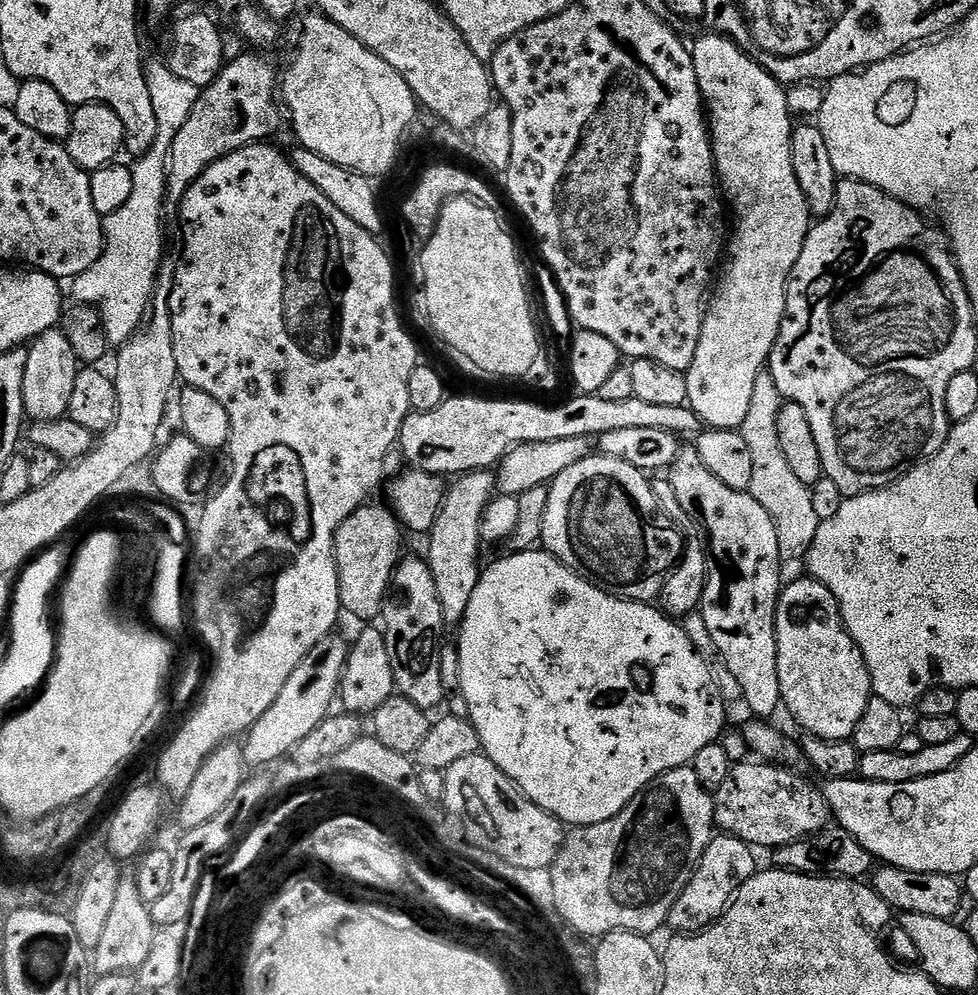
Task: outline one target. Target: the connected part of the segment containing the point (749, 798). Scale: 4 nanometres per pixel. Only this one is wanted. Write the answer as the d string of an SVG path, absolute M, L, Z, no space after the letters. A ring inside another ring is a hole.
M752 763L732 765L726 782L714 794L716 828L723 835L738 838L756 850L775 850L829 827L833 815L819 787L812 788L810 781L788 768L779 768L779 763Z

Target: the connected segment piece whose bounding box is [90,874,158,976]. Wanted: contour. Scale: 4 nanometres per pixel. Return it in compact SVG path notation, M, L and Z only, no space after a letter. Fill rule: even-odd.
M121 875L118 882L118 894L110 905L110 915L106 917L106 926L102 929L102 938L91 953L90 960L100 976L109 976L119 972L135 973L146 962L154 947L154 934L157 931L149 905L142 902L142 894L138 894L138 882L135 875Z

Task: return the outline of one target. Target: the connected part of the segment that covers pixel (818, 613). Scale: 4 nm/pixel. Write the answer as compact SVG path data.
M803 578L785 587L776 603L776 641L778 642L778 686L783 707L804 727L809 736L826 738L827 740L847 740L854 734L854 726L858 726L858 718L866 710L866 702L872 697L872 679L868 673L866 662L862 658L862 650L852 640L852 636L844 629L844 621L840 619L840 607L830 594L830 590L821 580Z

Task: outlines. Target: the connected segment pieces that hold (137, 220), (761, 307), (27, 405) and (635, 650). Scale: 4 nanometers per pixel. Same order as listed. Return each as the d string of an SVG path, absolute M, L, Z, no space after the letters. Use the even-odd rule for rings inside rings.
M163 62L149 63L144 69L146 86L150 86L150 102L154 102L154 118L158 118L158 135L150 150L131 165L134 174L134 187L130 199L122 210L103 217L104 246L100 256L86 271L71 281L72 300L77 304L90 304L97 308L106 330L109 345L125 344L144 323L146 313L153 299L152 287L156 284L156 267L164 252L164 195L168 181L168 155L174 146L174 137L194 102L198 102L201 88L193 86L183 78L178 78ZM149 299L149 300L148 300Z
M700 34L693 40L696 41L691 41L690 51L694 74L700 87L700 98L706 109L706 123L712 142L712 156L716 160L718 184L727 203L728 200L732 203L736 225L732 232L730 228L730 235L726 240L726 259L715 281L714 291L707 301L698 350L694 350L694 362L686 373L687 405L694 410L694 414L698 414L701 425L739 430L750 407L754 382L758 379L758 374L765 371L768 356L782 326L788 279L792 277L798 254L802 254L804 239L808 236L810 227L810 213L798 186L794 166L790 162L794 117L788 111L785 85L774 79L757 60L751 60L727 36Z
M59 327L51 328L31 341L26 358L26 374L22 378L25 417L32 422L65 419L77 371L78 361L74 350Z
M547 550L512 552L507 555L508 556L502 557L501 560L494 561L489 568L485 567L483 571L481 571L478 586L474 586L474 594L470 597L470 606L466 606L464 620L458 625L458 632L460 632L460 640L458 639L458 647L460 650L460 689L466 698L466 706L468 707L466 718L474 726L474 730L478 730L478 738L480 739L480 747L483 755L488 756L490 762L494 762L494 766L498 766L498 770L502 770L502 774L506 774L506 778L513 780L513 782L522 789L524 796L530 798L530 802L542 806L542 810L554 814L568 826L606 822L606 818L614 818L654 778L658 778L662 774L666 774L675 768L683 768L691 765L694 754L698 754L698 750L702 750L704 747L719 741L726 728L726 725L724 725L725 701L720 699L720 689L716 686L716 678L713 669L708 669L709 661L696 649L694 642L690 642L690 638L686 634L684 627L677 623L673 617L665 616L664 613L660 611L659 607L653 606L648 602L624 600L620 596L611 596L609 592L604 592L598 586L591 584L589 580L583 580L578 573L567 568L561 560L557 560L556 557Z

